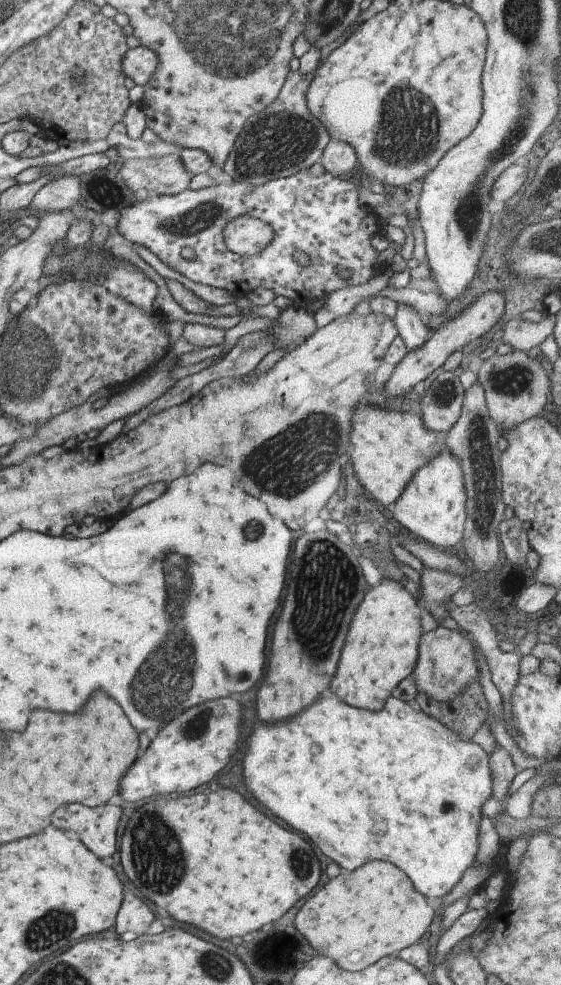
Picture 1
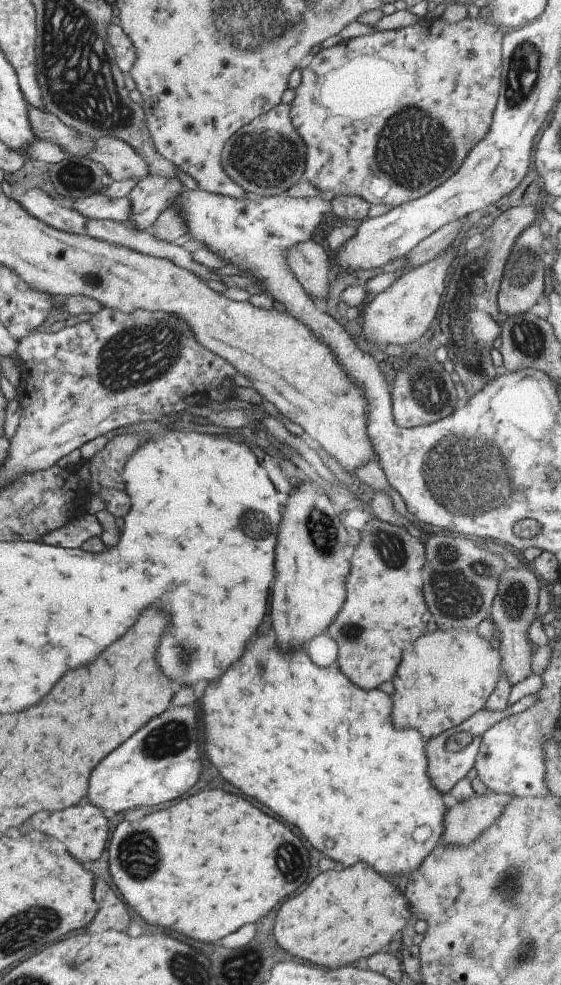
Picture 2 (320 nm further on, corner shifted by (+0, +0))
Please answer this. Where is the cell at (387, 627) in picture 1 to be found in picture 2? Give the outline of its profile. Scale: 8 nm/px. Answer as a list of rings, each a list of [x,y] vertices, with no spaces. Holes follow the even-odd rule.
[[[376,517],[359,530],[359,542],[349,558],[345,602],[327,634],[337,644],[339,670],[365,690],[391,680],[401,652],[425,632],[429,612],[421,596],[423,546],[404,526],[391,526]]]

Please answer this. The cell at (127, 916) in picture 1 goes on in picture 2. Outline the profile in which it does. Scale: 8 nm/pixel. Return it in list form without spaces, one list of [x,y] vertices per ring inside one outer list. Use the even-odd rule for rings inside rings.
[[[93,878],[93,900],[97,904],[97,912],[87,926],[89,934],[97,934],[101,930],[127,930],[129,912],[117,898],[117,894],[101,878]]]

